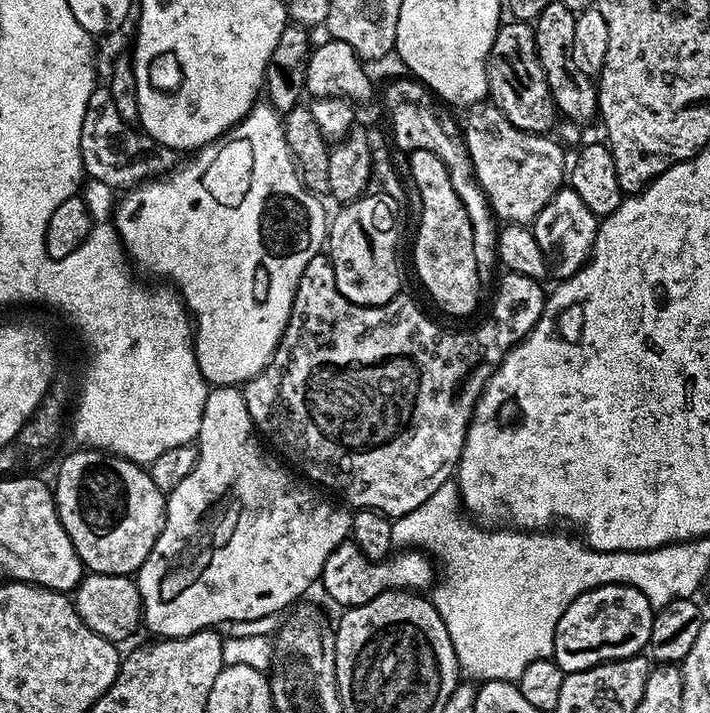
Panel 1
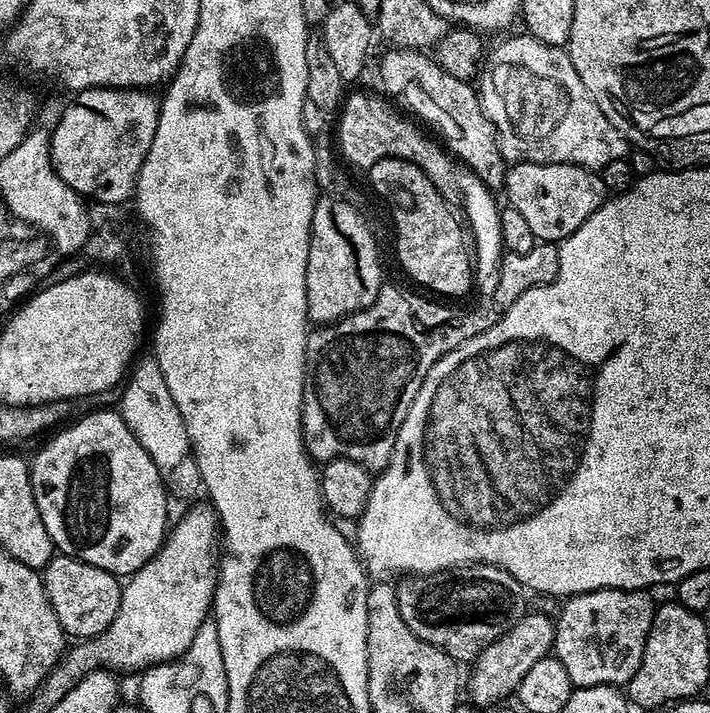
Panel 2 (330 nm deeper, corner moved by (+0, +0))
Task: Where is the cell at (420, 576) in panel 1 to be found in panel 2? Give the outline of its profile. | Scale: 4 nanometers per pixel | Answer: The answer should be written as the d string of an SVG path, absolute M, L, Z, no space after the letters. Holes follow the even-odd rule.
M469 564L446 572L416 574L395 585L402 622L426 642L444 651L451 660L471 662L490 642L502 638L514 622L529 611L524 585L509 572L489 564Z

